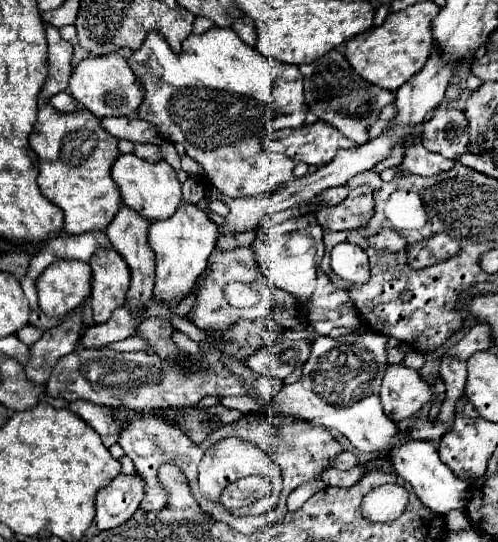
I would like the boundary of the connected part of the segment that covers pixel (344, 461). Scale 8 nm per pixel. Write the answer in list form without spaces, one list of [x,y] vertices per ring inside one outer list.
[[[344,451],[342,455],[338,455],[338,459],[334,461],[334,465],[332,467],[336,467],[336,469],[352,469],[352,467],[356,467],[360,461],[358,461],[358,457],[352,453],[352,451]]]

